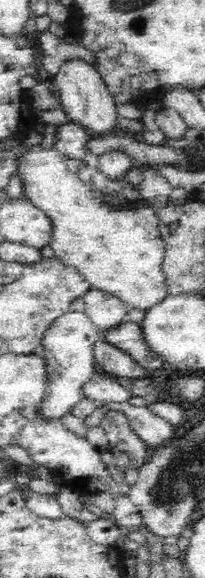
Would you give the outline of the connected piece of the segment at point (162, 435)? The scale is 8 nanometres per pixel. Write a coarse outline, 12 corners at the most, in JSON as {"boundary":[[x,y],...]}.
{"boundary":[[96,401],[97,407],[124,412],[130,427],[158,448],[174,433],[174,425],[147,404]]}

